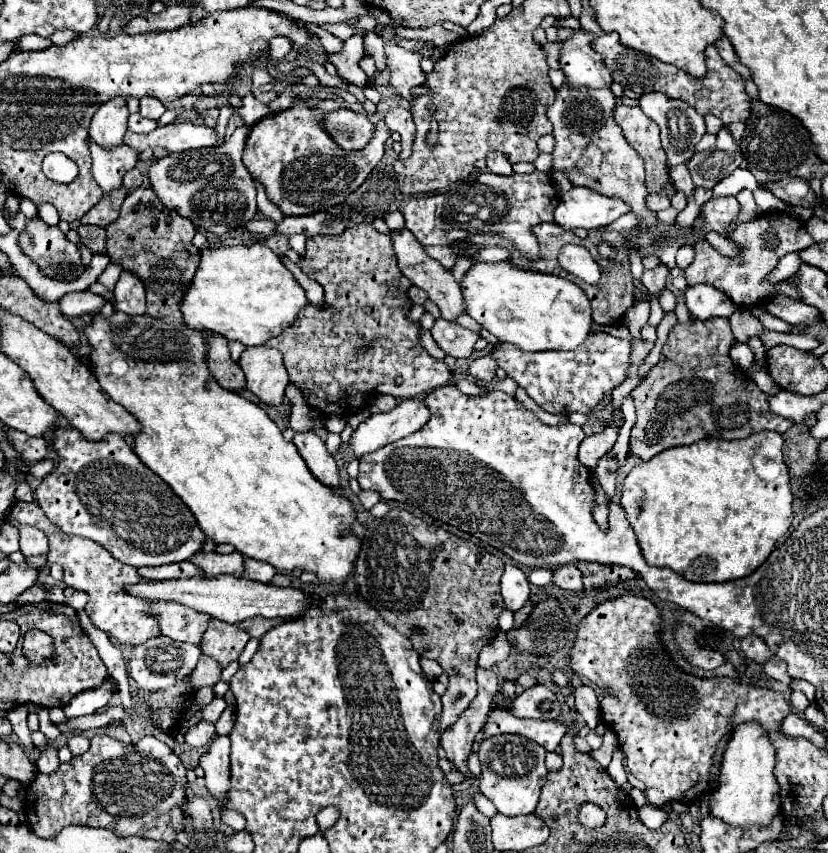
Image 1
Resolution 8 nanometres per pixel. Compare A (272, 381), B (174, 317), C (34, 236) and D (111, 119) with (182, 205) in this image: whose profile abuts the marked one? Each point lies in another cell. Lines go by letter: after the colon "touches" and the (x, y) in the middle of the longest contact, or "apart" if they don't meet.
A: apart
B: touches (170, 207)
C: apart
D: apart

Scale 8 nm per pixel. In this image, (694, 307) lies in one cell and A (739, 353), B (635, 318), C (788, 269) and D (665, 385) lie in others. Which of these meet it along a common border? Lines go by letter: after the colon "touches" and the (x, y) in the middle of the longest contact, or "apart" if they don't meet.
A: apart
B: apart
C: apart
D: touches (709, 318)

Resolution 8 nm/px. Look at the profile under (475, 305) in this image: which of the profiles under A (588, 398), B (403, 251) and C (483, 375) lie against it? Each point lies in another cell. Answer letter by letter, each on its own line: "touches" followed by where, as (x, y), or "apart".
A: touches (544, 350)
B: touches (463, 297)
C: apart

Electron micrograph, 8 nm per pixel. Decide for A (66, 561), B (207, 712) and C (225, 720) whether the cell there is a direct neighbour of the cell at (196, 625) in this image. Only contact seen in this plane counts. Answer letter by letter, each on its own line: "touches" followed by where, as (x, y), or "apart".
A: touches (155, 616)
B: apart
C: apart

